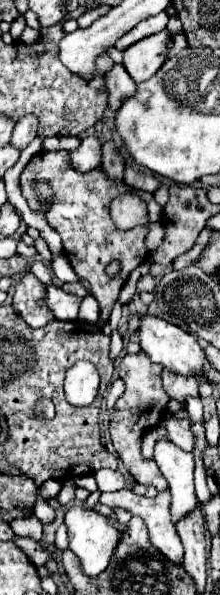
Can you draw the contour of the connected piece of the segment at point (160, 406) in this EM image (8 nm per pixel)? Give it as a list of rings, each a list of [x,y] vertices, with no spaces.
[[[143,352],[137,354],[127,354],[121,360],[119,366],[119,376],[125,382],[125,392],[123,396],[117,400],[115,404],[115,412],[109,418],[109,434],[111,434],[111,442],[121,458],[121,462],[125,464],[127,472],[137,480],[137,484],[145,484],[145,486],[155,486],[159,492],[167,490],[167,480],[163,478],[163,474],[159,472],[155,460],[145,460],[141,456],[141,436],[157,426],[165,414],[167,414],[167,404],[171,398],[167,398],[167,392],[163,390],[161,384],[161,366],[153,364]]]

